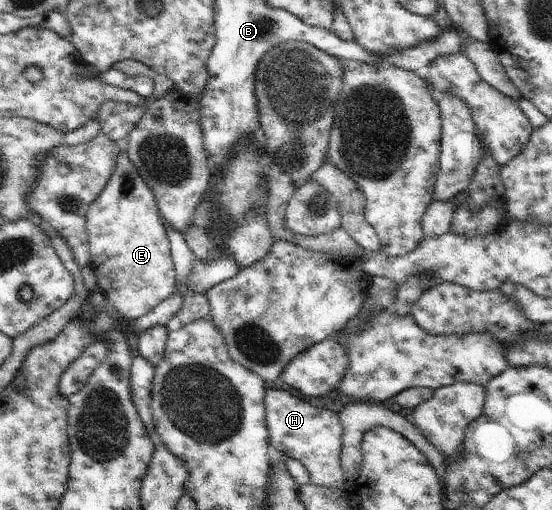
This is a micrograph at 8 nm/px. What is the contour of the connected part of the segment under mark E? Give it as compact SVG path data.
M120 151L116 155L115 171L102 194L90 205L85 227L98 291L106 295L124 319L142 318L174 294L175 264L159 206L128 153Z

